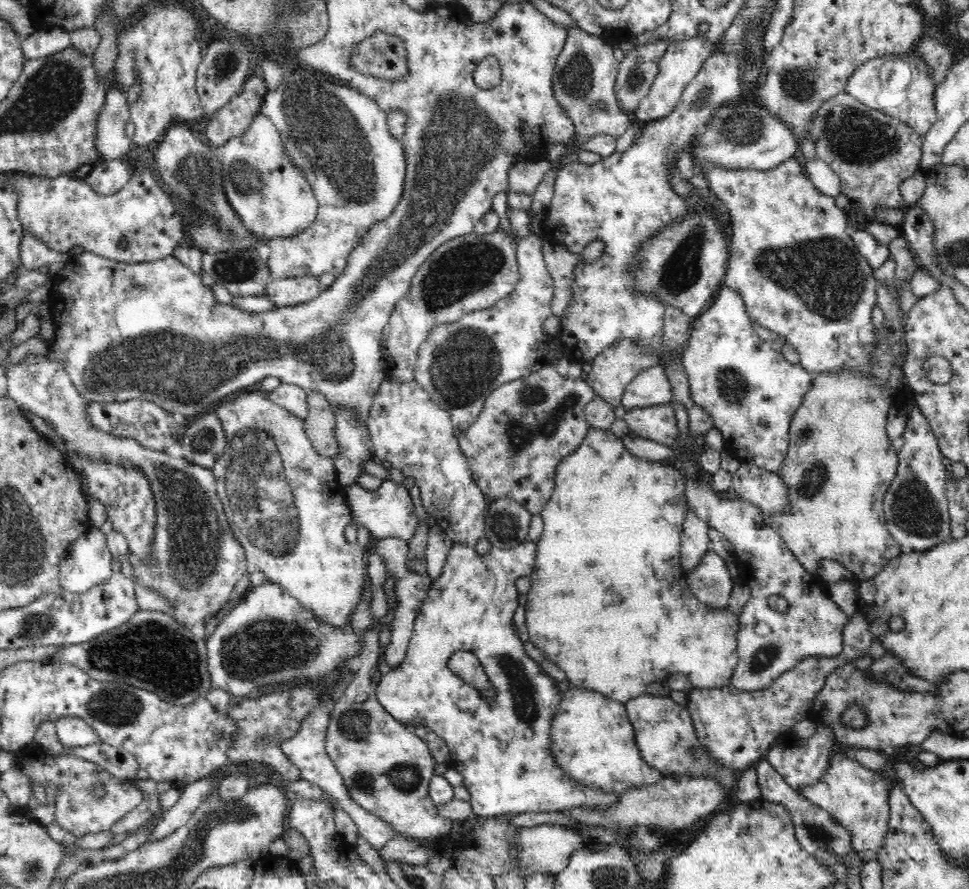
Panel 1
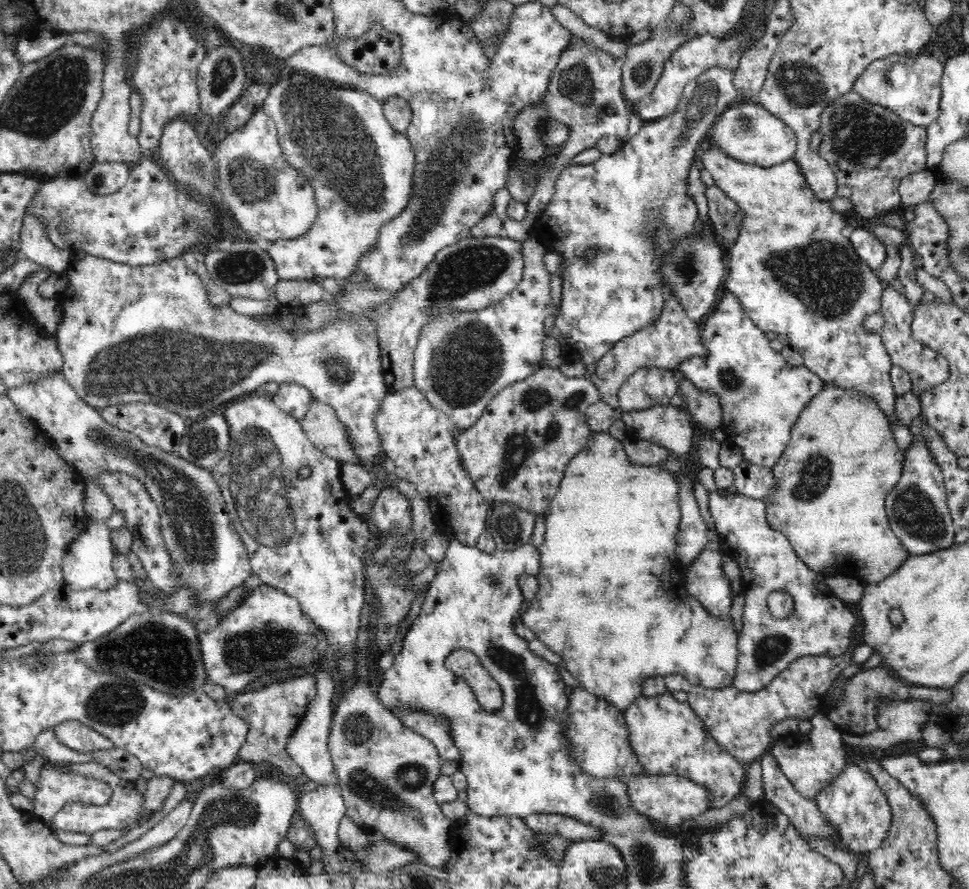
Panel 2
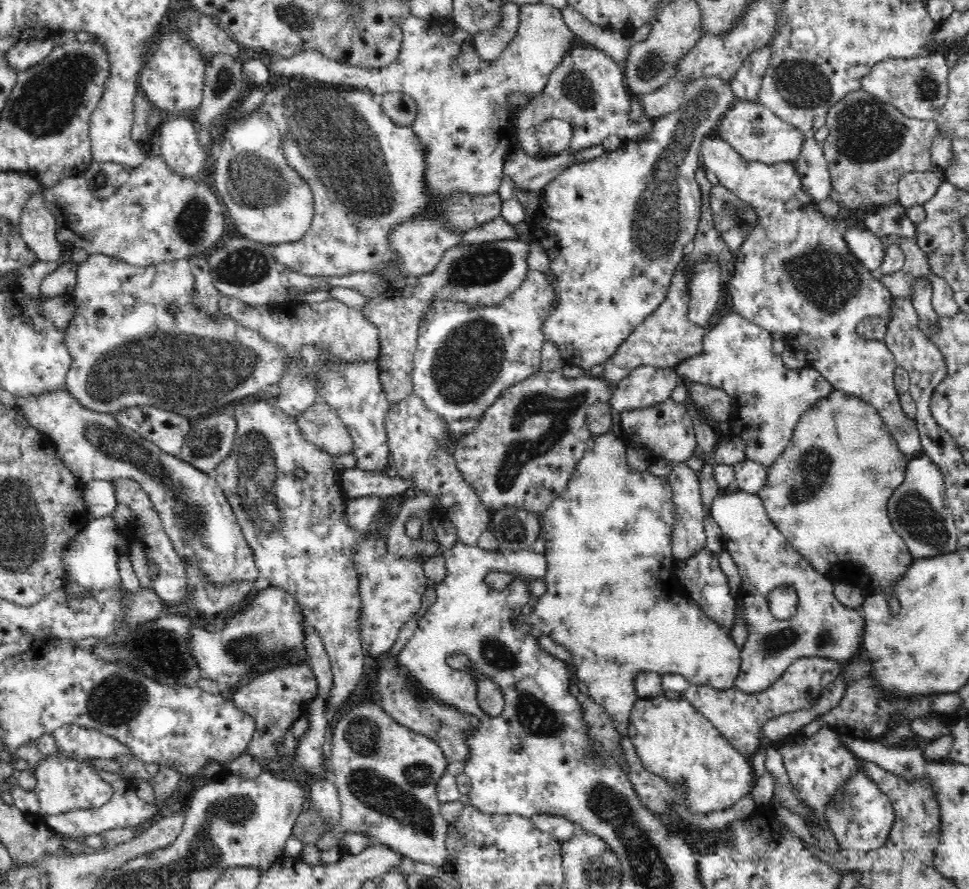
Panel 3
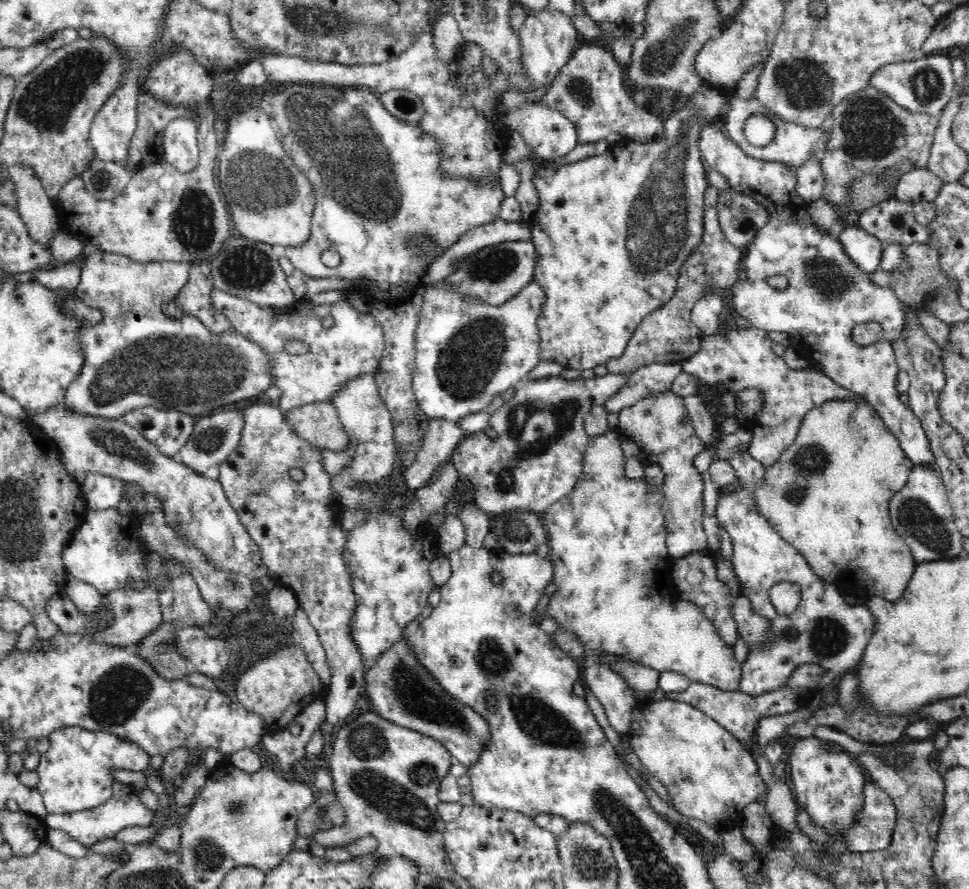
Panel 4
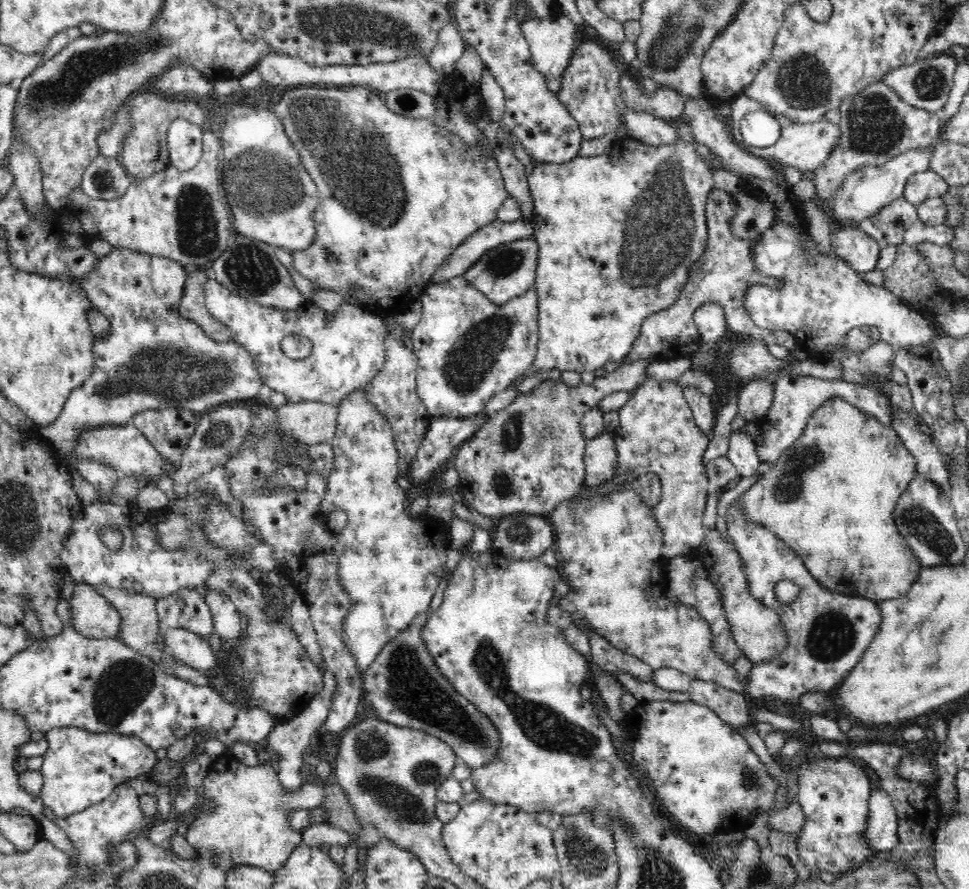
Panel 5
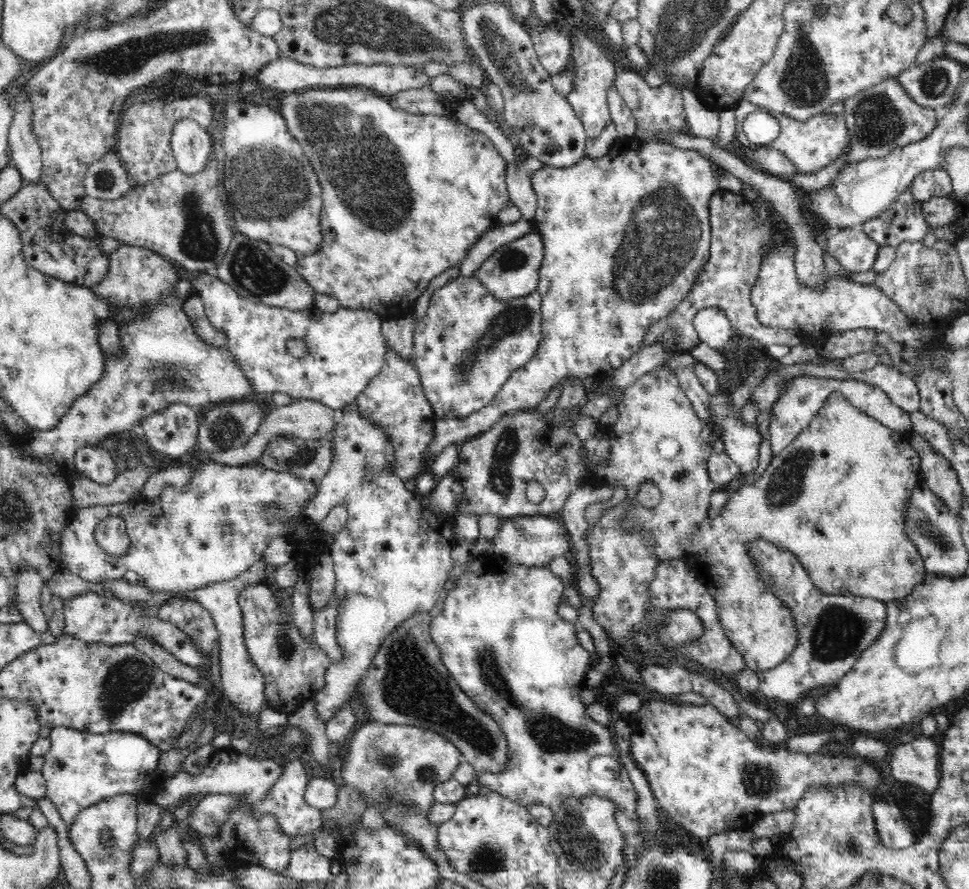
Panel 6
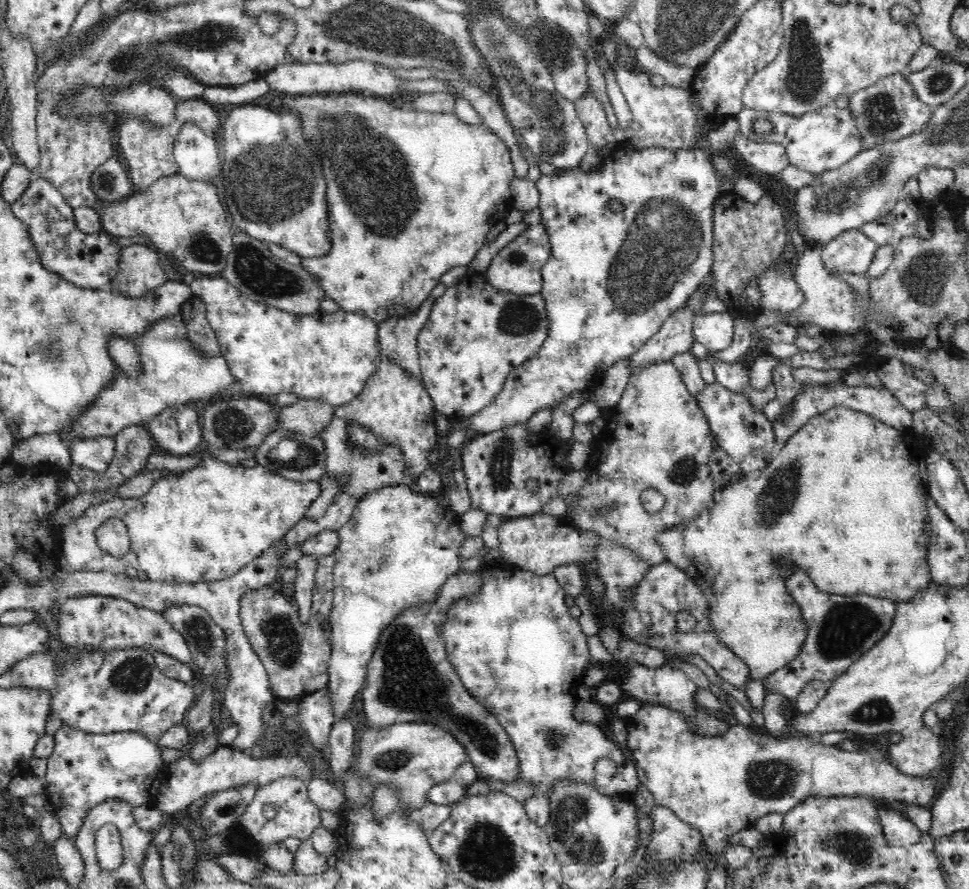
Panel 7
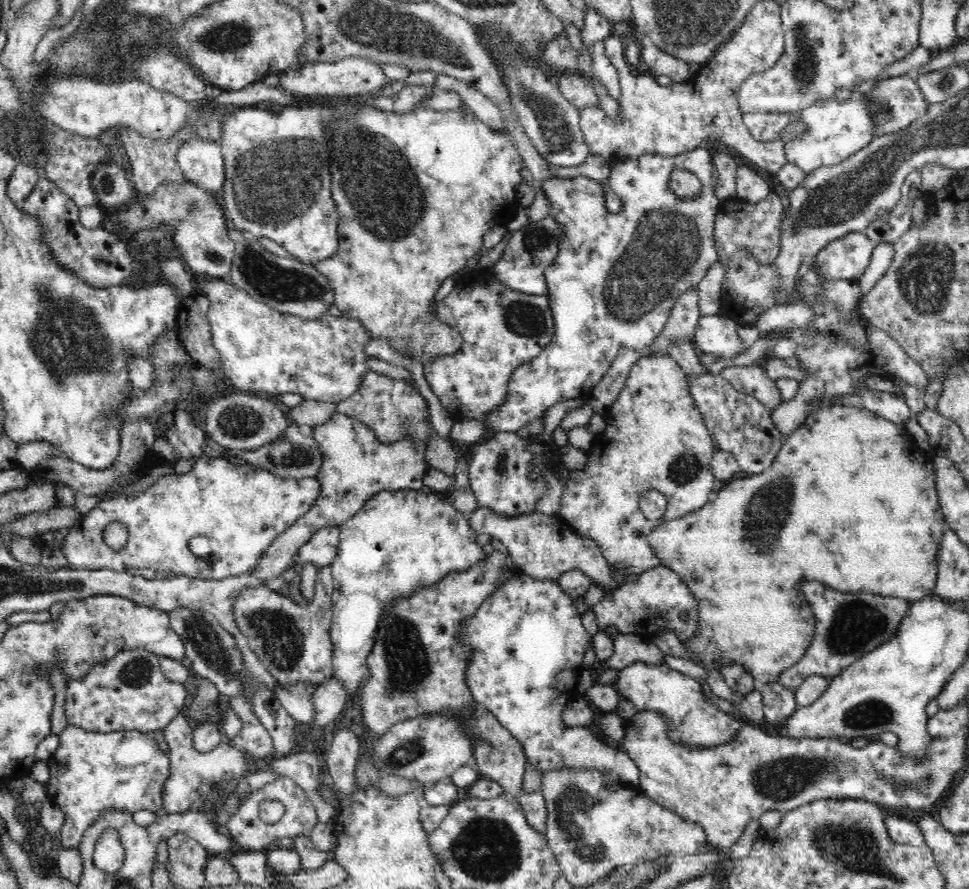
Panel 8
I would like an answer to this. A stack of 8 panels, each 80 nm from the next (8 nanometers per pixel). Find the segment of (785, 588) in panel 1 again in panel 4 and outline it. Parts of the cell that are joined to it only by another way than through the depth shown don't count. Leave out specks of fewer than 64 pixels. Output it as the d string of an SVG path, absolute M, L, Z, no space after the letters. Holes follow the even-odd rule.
M740 489L739 491L736 491L733 494L730 494L728 496L720 496L719 500L717 502L716 507L716 514L717 518L719 520L719 526L726 529L732 538L732 544L733 544L733 554L732 557L732 564L735 568L735 573L737 574L737 578L739 579L739 585L741 586L741 594L743 596L746 596L747 599L750 601L751 604L751 610L753 610L756 614L759 614L760 616L763 616L764 618L767 618L769 620L769 637L763 642L763 645L759 649L752 649L749 650L749 653L747 654L746 660L741 664L742 670L741 670L741 679L739 680L739 688L741 692L744 692L745 694L750 694L754 696L758 696L760 694L768 693L768 692L774 692L774 690L778 690L778 688L781 688L788 682L788 679L790 678L790 675L793 673L794 669L797 669L797 666L806 664L806 663L814 663L816 665L820 665L824 667L824 676L820 678L820 682L818 682L818 686L816 688L818 689L818 692L821 690L824 690L825 686L835 684L837 681L841 679L841 677L851 669L856 669L858 664L861 662L861 658L863 657L865 648L867 647L868 641L870 640L870 637L873 634L874 625L875 625L875 618L873 618L872 613L870 612L870 609L865 605L864 601L860 604L850 604L849 602L846 602L844 600L844 597L836 585L832 585L832 583L828 583L826 581L823 581L822 578L820 578L814 571L812 570L812 567L808 564L808 561L796 550L788 541L784 540L782 538L782 535L778 533L778 531L774 530L774 527L770 525L770 522L768 522L768 519L766 517L762 516L760 514L760 511L756 509L756 505L754 505L754 496L750 489ZM779 582L793 582L794 584L797 584L801 588L801 601L798 605L798 608L790 614L790 616L780 616L776 609L774 608L774 605L771 603L770 597L769 597L769 590Z

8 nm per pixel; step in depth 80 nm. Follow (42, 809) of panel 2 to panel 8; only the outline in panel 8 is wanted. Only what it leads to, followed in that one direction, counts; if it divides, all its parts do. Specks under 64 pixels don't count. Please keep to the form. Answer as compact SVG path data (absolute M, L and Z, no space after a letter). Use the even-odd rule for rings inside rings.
M69 725L59 735L60 742L56 752L47 764L50 766L50 778L45 787L49 799L54 801L64 815L62 846L78 848L82 836L105 810L122 810L134 814L139 810L150 810L161 818L166 815L162 806L162 789L170 776L170 756L158 748L151 734L136 730L110 733L94 733L78 726Z

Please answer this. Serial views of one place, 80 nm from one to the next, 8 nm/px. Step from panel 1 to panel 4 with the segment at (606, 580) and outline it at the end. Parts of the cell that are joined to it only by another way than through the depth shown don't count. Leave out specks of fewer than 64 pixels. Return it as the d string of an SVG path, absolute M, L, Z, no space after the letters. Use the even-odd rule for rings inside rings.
M606 431L597 437L591 437L586 448L586 454L583 458L582 474L579 474L576 481L577 486L568 494L568 496L561 498L547 508L541 515L543 525L547 532L547 545L550 547L549 559L554 567L554 574L551 578L551 583L555 584L556 590L550 598L548 604L543 608L539 614L539 619L551 616L558 623L560 632L569 632L573 636L577 636L577 640L583 646L583 658L580 658L581 676L583 684L594 693L594 696L600 701L600 704L606 710L608 721L618 735L628 735L631 728L632 713L634 706L637 704L635 699L635 692L632 687L626 682L622 675L616 673L608 663L604 663L600 656L617 656L622 660L629 660L630 662L637 662L657 670L664 672L664 670L673 670L679 672L689 678L689 682L700 682L702 684L715 686L719 690L734 691L740 690L739 680L741 679L742 665L734 655L735 649L722 641L720 633L716 631L714 623L698 608L698 605L692 601L684 601L679 596L676 585L672 582L672 563L675 561L668 552L668 545L666 544L666 519L664 519L664 511L662 511L663 487L660 489L649 487L646 479L643 477L637 479L630 479L624 473L624 453L620 447L619 436L615 431Z

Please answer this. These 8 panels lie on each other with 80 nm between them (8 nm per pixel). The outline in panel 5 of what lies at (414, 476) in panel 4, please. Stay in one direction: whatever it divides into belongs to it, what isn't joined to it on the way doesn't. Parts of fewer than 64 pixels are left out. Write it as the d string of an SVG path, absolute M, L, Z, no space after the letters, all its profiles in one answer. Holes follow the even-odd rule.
M484 413L468 416L468 418L465 419L432 417L424 440L417 450L416 458L411 462L408 472L409 480L414 482L414 484L418 484L418 482L432 483L434 476L448 464L451 464L451 459L457 448L470 437L473 437L474 433L476 433L489 418L490 417L486 417Z

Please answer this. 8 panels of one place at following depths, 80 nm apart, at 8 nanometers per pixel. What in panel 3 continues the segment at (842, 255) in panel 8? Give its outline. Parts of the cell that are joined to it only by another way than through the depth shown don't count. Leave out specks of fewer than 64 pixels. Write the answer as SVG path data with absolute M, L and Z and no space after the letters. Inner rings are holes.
M850 228L844 234L844 238L846 238L850 253L858 258L868 270L874 272L880 268L885 256L886 244L878 236L864 228Z

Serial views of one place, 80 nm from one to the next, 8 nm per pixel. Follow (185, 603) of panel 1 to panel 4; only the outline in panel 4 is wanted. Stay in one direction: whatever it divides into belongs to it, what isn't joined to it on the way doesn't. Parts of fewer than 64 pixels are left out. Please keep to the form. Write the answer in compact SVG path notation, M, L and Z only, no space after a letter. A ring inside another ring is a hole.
M65 403L27 416L36 428L55 442L61 464L79 483L83 483L90 472L119 478L126 483L137 483L142 495L159 500L167 525L175 526L179 534L185 534L189 544L203 552L209 564L243 574L250 580L267 575L259 546L251 540L246 527L240 522L219 479L208 479L190 469L178 457L166 456L121 418L84 415L72 411Z

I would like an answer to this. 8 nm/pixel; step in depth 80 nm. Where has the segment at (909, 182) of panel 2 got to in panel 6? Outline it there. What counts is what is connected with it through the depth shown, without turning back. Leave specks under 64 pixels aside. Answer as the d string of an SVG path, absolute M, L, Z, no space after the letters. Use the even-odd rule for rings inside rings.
M939 167L917 174L909 189L913 199L923 203L934 196L951 196L952 181L950 175Z

